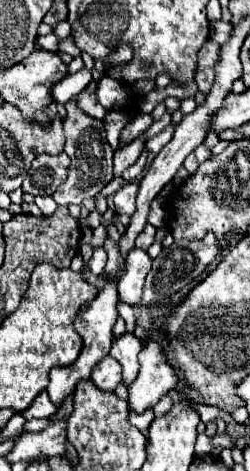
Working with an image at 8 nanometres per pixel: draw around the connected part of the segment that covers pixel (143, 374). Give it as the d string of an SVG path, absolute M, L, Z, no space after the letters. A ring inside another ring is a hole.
M146 344L138 354L138 362L138 376L132 386L128 386L128 406L136 410L136 414L142 414L176 386L178 376L158 344Z

